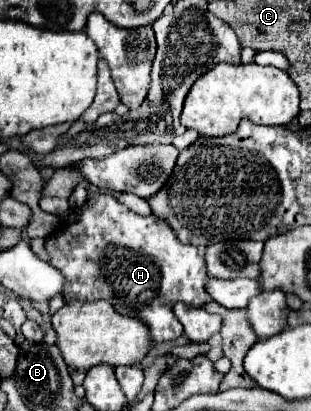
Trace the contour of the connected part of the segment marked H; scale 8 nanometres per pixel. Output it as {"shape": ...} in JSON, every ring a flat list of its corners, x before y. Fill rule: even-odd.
{"shape":[[92,192,86,204,80,208,80,218,46,238,46,252,50,254,50,264,62,268,66,276,64,288,66,302,106,300,122,316,144,320,144,324,150,328,154,344,170,342,182,336,182,324,176,320,172,312,176,302,204,306,206,302,212,300,204,290,208,274,200,250,196,246,182,244,164,220,156,218,154,214,140,216,126,208,124,204,120,204,118,198,108,192]]}

